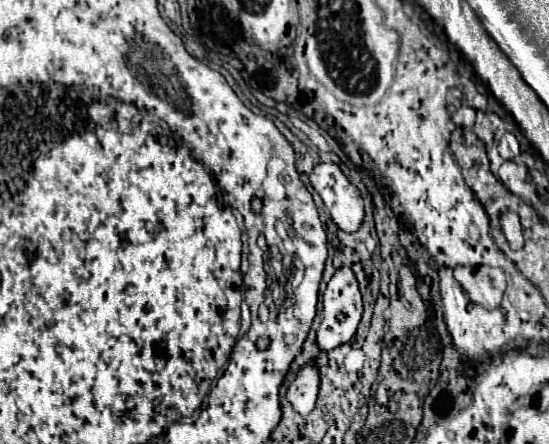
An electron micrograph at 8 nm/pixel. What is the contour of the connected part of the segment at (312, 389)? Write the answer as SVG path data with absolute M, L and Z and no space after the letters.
M300 368L296 372L296 378L288 386L286 398L298 414L306 416L316 406L318 390L320 390L320 372L310 372L310 370Z

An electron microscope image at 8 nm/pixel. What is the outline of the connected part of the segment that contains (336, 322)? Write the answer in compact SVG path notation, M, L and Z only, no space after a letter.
M340 270L328 282L328 288L322 298L322 322L316 332L316 346L324 352L330 352L340 344L350 342L352 336L356 334L360 318L362 318L362 296L358 290L358 282L350 270Z

